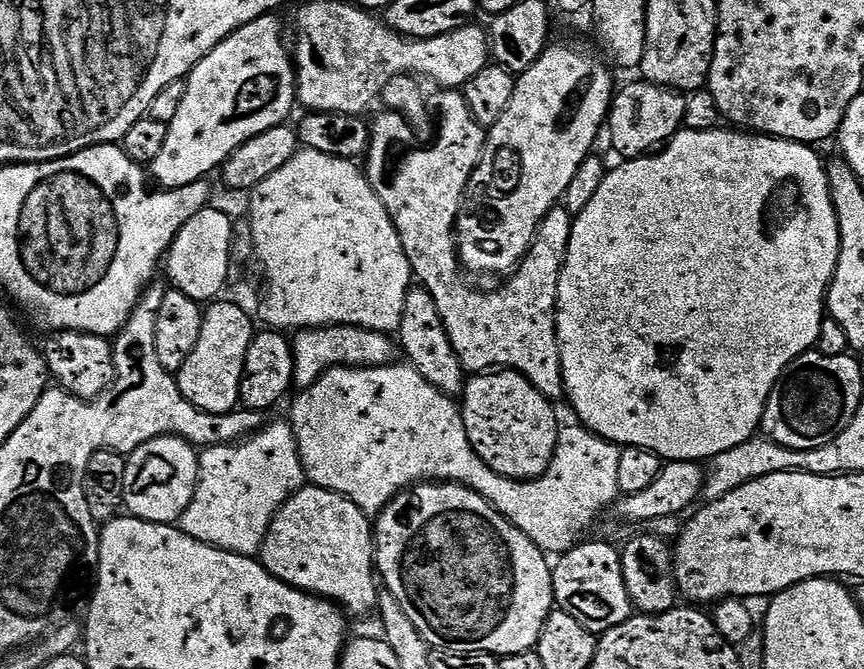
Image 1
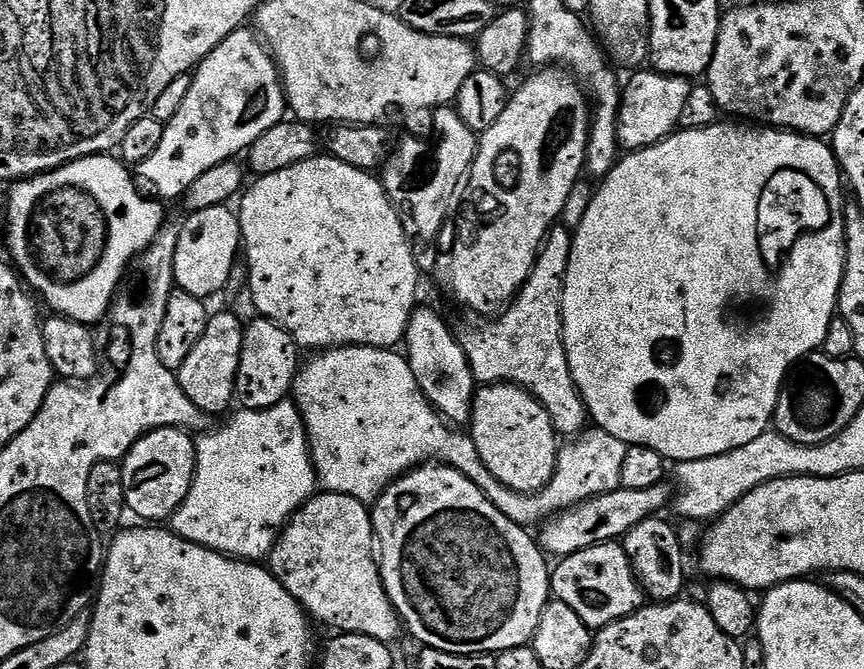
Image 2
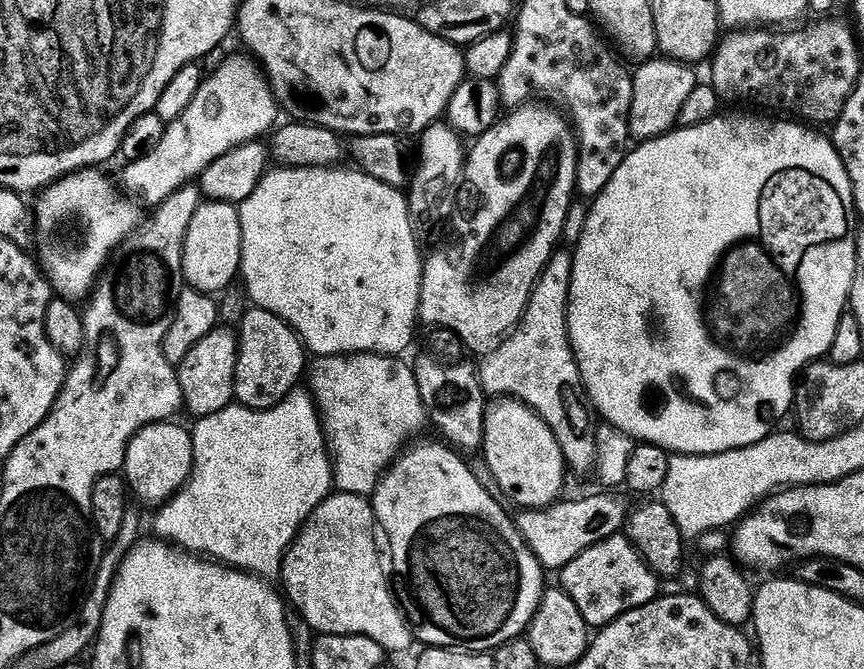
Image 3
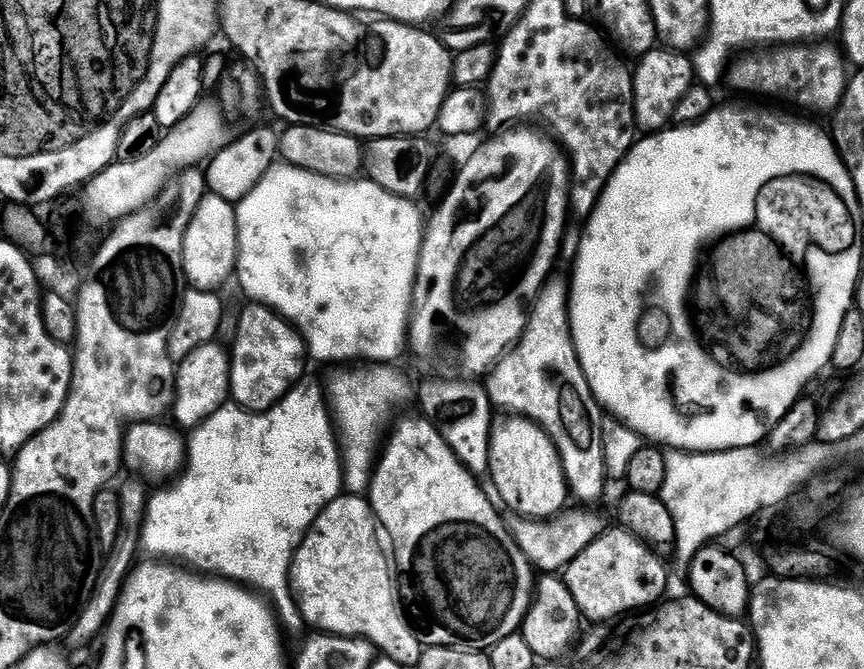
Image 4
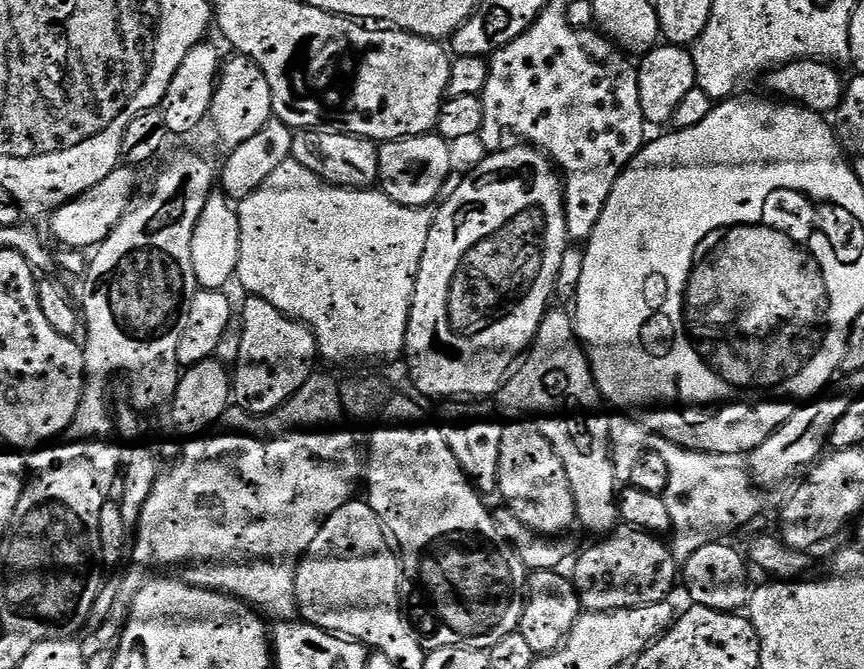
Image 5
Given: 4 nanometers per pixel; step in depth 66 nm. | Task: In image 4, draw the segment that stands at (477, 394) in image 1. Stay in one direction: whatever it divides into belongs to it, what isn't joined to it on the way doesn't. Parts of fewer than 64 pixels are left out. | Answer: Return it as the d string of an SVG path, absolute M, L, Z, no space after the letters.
M512 414L508 416L509 420L497 419L492 426L492 437L490 438L490 450L488 451L488 471L487 475L492 476L492 484L496 487L495 495L500 495L499 503L503 505L505 509L509 508L509 513L517 516L526 516L529 518L551 518L559 516L561 512L565 511L567 500L570 500L570 489L567 480L564 478L564 464L560 461L560 452L556 449L556 443L548 436L548 433L540 427L539 424L535 424L534 421L527 419L519 414Z

